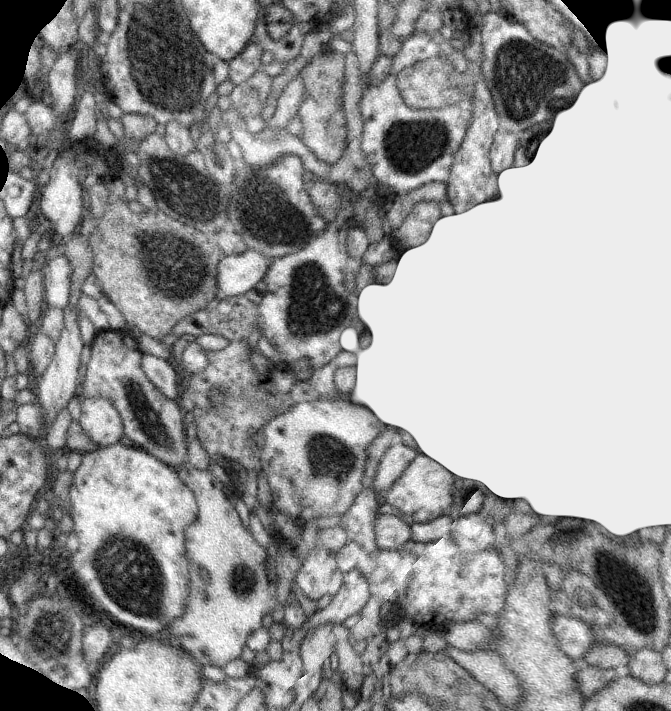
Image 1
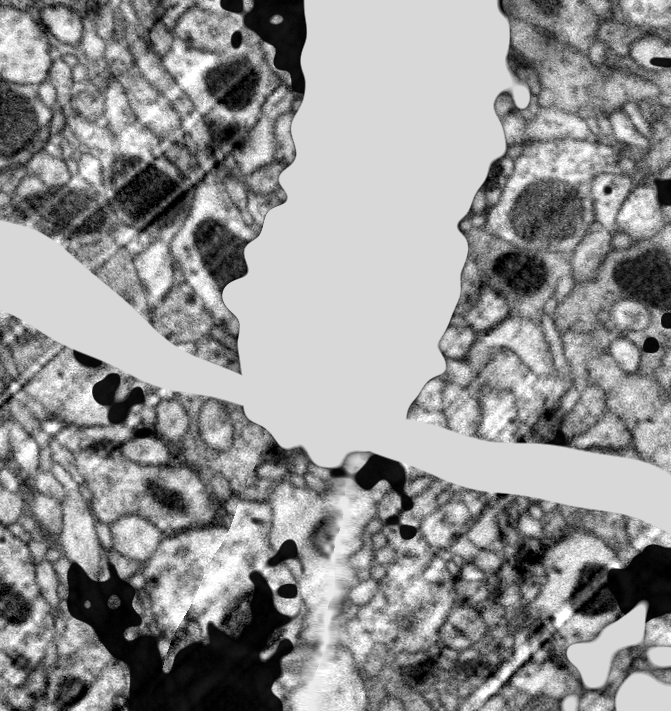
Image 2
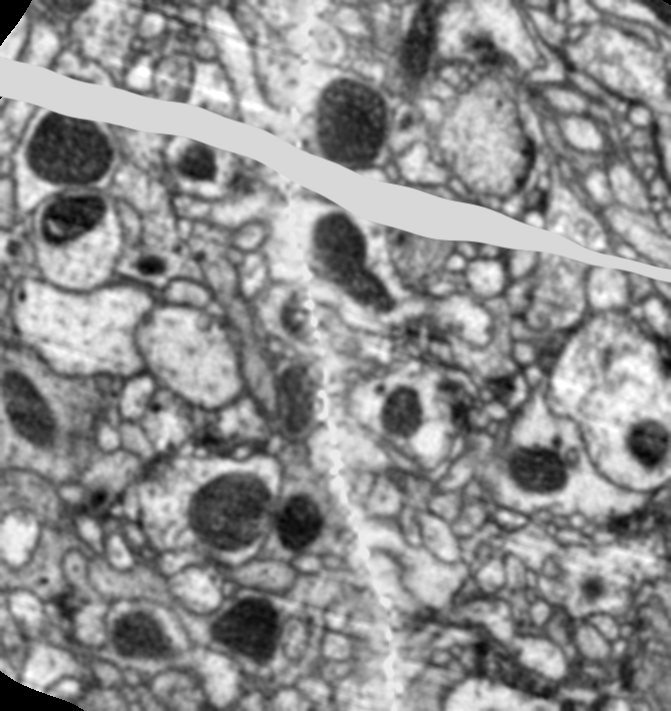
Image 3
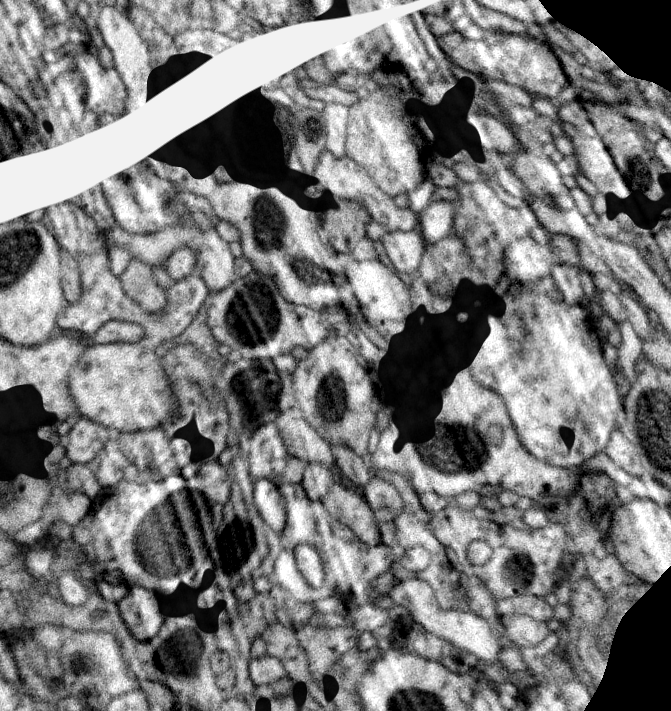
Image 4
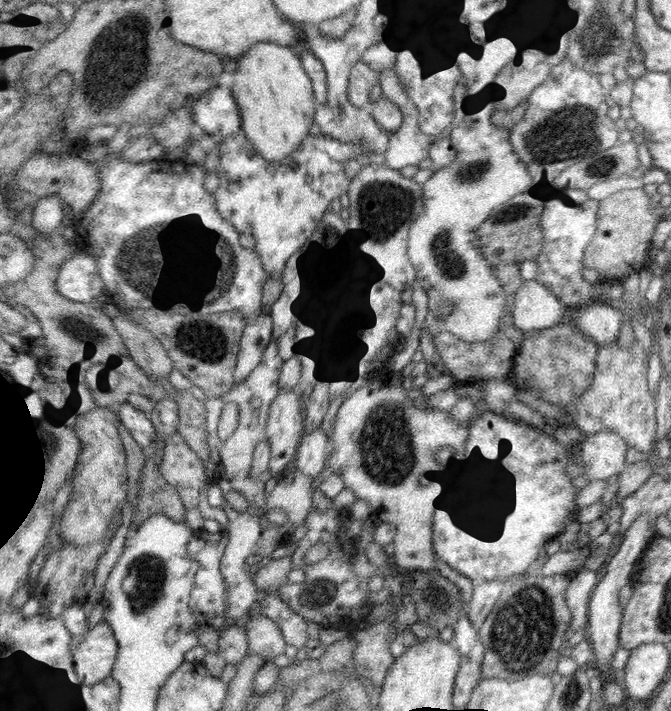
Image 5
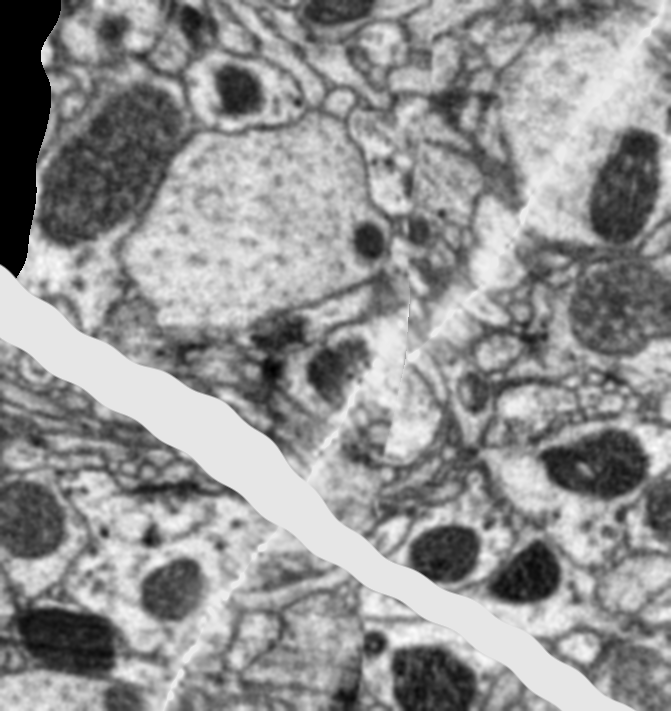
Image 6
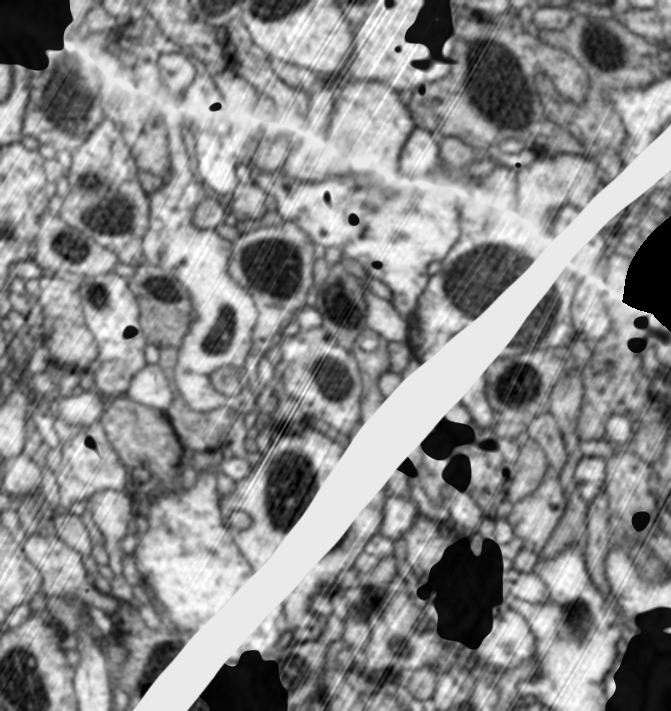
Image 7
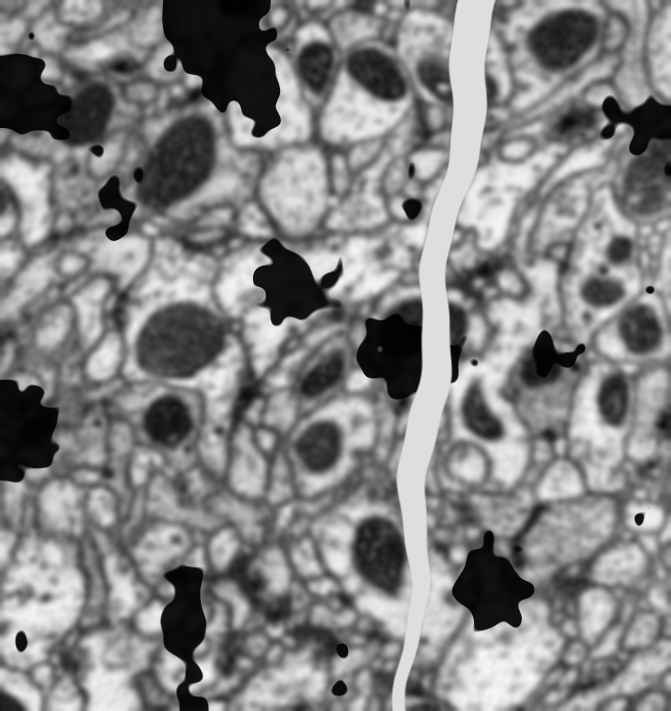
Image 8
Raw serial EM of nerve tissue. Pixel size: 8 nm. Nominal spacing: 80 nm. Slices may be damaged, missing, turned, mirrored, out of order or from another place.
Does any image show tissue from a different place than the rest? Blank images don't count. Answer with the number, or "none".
6

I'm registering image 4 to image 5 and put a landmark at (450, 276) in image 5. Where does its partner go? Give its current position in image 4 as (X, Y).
(347, 290)

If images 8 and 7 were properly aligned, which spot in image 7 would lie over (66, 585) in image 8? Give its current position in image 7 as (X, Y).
(623, 562)

